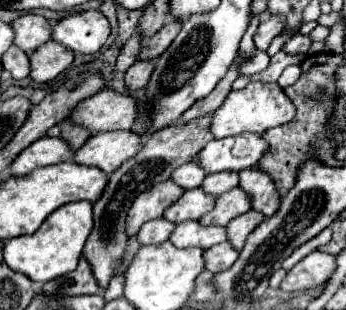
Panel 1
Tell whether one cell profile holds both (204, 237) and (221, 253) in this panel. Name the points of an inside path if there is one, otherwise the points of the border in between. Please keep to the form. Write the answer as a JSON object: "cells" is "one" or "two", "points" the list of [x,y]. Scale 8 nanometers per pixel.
{"cells":"two","points":[[205,249],[212,248],[212,246],[215,246],[216,244],[221,244],[222,242],[227,241]]}

